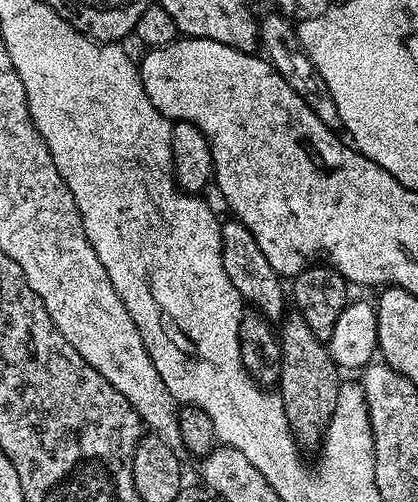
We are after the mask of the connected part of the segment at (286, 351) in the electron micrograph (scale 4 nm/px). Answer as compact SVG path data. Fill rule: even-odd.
M297 313L284 314L281 326L283 326L283 331L281 327L283 356L277 394L283 401L285 417L291 424L291 433L295 436L295 442L303 449L318 448L337 409L341 369L328 353L326 342L316 337L313 329L309 329L309 325L305 325L305 317Z

